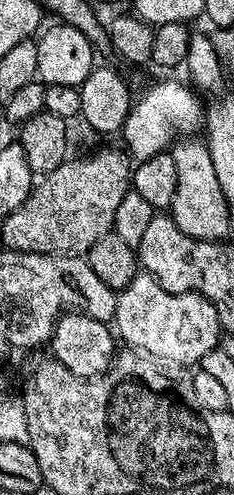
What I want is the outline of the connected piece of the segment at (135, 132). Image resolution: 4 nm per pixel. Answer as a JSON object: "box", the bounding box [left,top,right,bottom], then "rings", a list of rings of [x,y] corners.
{"box":[121,82,205,160],"rings":[[[155,82],[140,98],[138,95],[121,131],[132,159],[142,160],[164,153],[165,148],[180,137],[179,130],[195,130],[198,126],[200,129],[205,118],[205,106],[202,101],[199,103],[200,95],[190,85],[187,86],[182,86],[179,82]]]}

